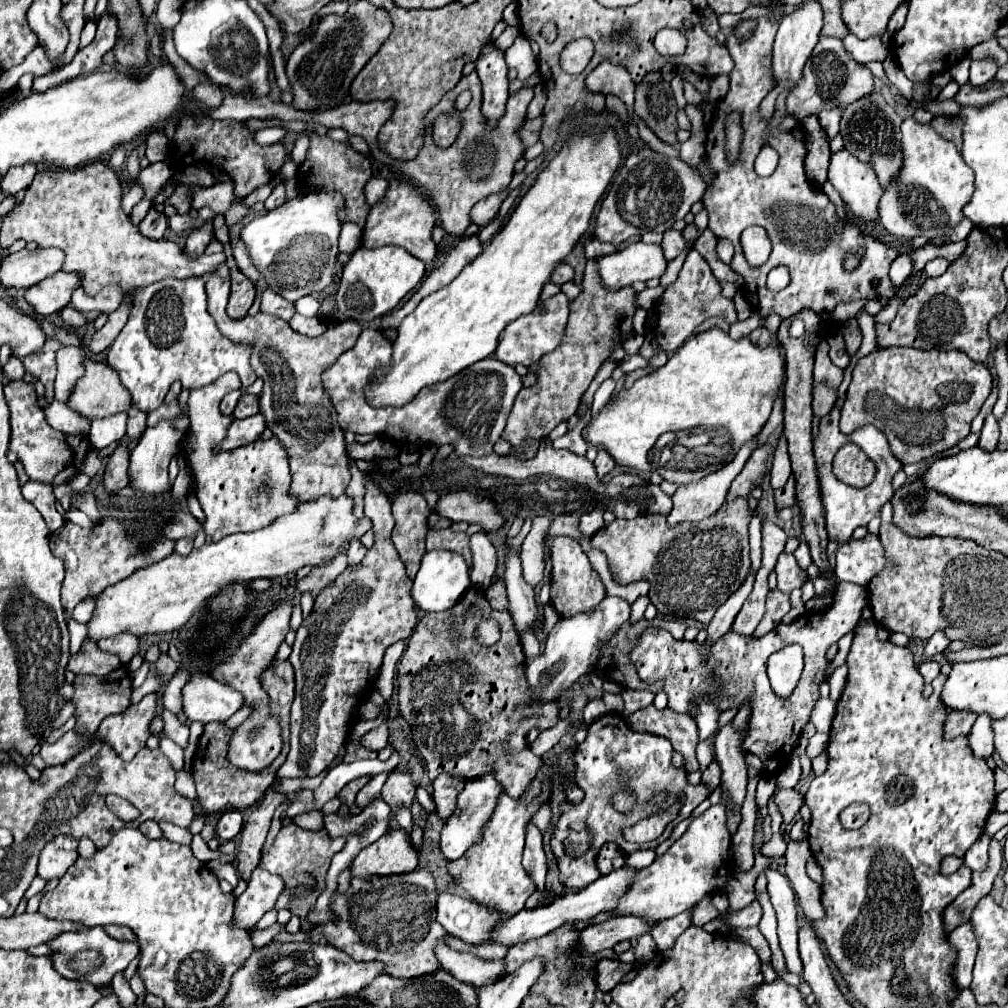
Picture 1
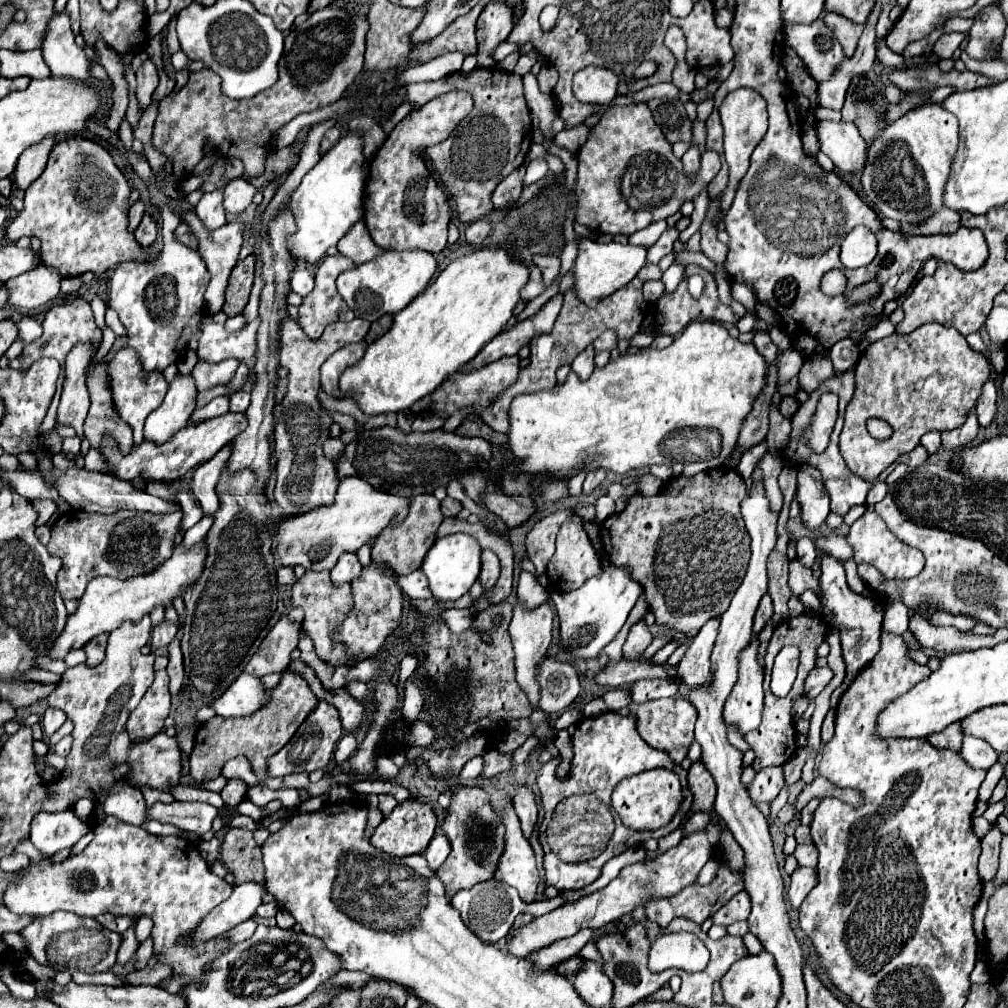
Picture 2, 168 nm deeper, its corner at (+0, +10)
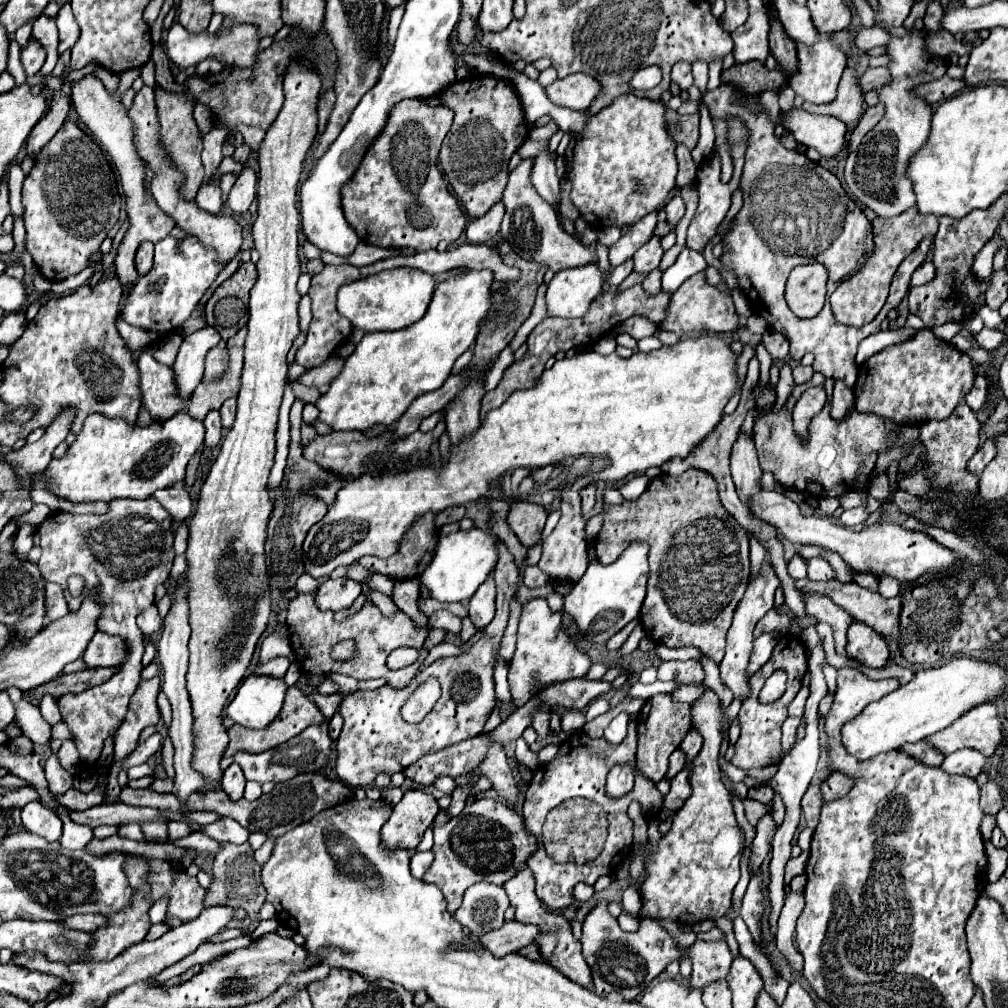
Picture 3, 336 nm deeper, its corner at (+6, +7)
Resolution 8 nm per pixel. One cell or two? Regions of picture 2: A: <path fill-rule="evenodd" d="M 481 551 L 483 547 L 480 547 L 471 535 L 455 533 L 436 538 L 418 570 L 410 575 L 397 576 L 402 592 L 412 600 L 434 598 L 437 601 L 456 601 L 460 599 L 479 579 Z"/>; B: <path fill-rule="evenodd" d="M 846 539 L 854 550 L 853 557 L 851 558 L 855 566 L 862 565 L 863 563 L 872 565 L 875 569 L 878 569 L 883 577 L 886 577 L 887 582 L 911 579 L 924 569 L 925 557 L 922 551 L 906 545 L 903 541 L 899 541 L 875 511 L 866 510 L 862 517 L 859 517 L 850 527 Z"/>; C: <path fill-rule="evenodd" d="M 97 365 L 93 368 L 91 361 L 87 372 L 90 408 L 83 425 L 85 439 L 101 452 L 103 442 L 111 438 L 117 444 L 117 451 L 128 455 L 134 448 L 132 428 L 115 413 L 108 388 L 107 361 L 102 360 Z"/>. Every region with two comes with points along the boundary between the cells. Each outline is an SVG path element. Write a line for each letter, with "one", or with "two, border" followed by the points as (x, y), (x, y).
A: two, border (420, 568), (426, 583), (432, 597)
B: one
C: one

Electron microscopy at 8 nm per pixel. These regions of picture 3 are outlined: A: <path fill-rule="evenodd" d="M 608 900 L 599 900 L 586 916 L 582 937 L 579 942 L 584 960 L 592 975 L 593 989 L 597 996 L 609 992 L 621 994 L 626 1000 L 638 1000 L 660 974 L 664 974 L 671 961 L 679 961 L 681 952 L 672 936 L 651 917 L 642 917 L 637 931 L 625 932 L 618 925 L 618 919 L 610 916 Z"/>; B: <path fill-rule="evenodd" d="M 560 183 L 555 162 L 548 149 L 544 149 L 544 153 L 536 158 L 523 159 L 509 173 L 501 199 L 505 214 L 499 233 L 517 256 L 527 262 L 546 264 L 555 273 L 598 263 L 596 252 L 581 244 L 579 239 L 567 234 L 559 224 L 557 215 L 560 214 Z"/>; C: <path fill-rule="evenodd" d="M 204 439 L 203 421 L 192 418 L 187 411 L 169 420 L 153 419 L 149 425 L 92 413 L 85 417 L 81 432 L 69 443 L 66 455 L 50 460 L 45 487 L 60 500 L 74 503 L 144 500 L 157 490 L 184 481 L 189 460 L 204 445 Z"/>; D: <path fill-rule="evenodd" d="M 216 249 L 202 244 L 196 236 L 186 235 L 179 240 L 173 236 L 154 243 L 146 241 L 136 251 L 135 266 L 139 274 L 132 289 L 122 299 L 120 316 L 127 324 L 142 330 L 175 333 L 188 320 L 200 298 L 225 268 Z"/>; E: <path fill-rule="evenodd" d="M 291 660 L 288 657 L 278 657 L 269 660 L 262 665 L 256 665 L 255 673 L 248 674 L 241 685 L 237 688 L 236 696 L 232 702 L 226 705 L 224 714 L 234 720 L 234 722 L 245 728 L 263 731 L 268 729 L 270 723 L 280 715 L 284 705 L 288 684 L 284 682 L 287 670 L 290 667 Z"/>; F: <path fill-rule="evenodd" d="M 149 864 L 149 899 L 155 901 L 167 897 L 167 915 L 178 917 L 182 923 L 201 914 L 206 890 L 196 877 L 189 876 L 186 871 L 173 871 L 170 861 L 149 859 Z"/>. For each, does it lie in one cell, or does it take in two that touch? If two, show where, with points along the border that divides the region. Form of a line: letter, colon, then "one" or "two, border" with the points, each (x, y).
A: one
B: two, border (535, 158), (530, 170), (530, 181), (535, 191), (558, 213)
C: one
D: two, border (155, 245), (152, 266), (149, 271), (139, 277)
E: two, border (255, 673), (269, 675), (282, 677)
F: one

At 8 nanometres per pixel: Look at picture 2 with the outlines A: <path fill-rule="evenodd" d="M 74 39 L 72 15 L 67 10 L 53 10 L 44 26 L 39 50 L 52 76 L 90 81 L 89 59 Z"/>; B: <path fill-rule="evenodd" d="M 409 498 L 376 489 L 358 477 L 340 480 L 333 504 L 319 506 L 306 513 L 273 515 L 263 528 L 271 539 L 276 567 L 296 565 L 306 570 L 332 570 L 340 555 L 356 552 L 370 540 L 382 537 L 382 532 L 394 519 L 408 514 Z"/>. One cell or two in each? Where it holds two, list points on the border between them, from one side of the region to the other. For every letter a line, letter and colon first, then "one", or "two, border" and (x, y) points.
A: one
B: one

